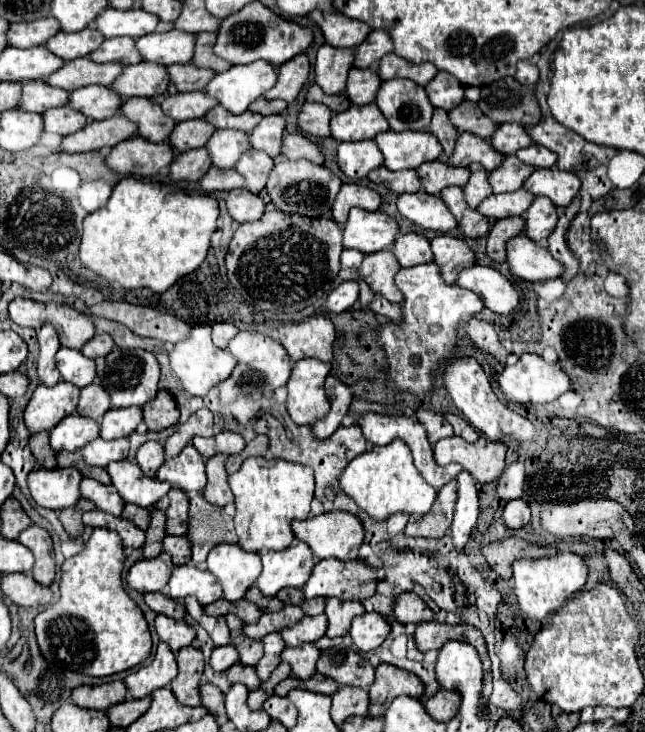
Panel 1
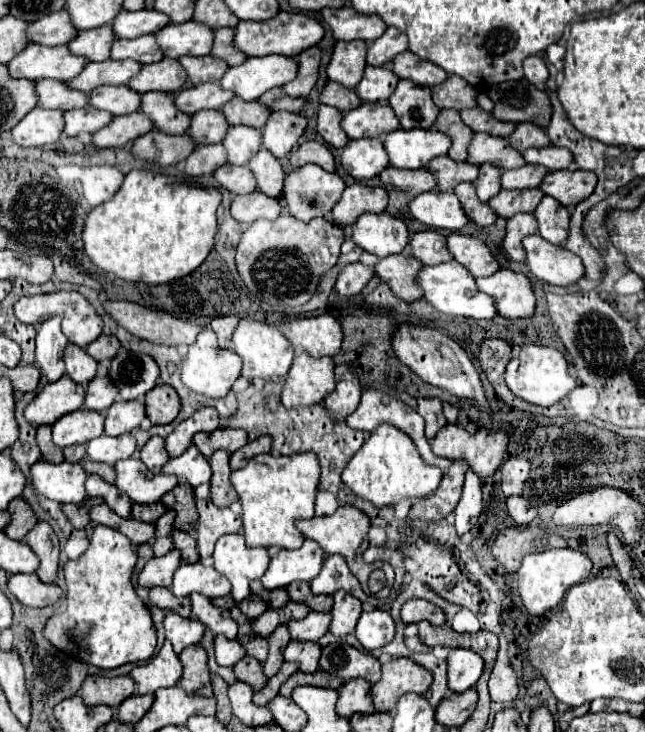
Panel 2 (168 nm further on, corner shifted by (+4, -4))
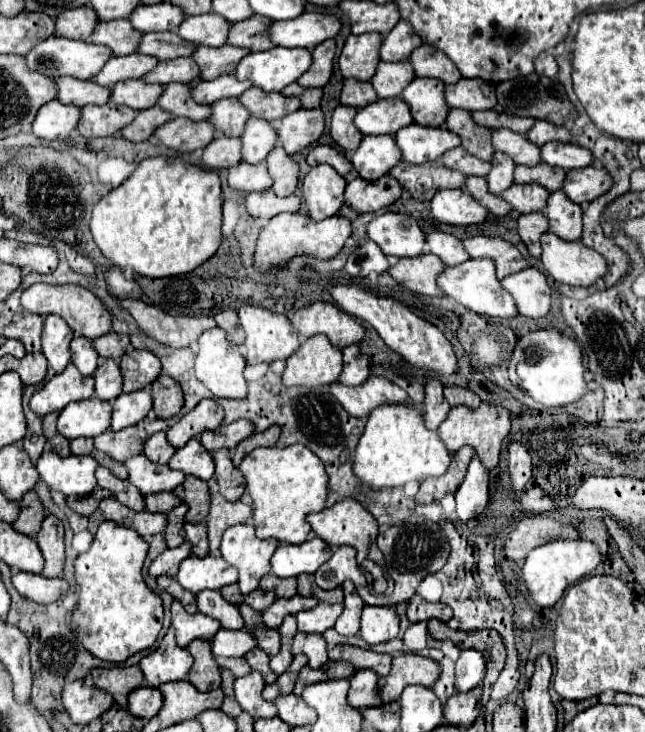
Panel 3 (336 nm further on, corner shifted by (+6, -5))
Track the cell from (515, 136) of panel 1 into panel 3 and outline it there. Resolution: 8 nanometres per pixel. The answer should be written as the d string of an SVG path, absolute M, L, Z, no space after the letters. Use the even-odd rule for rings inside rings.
M535 121L535 125L527 131L527 139L539 147L551 141L569 143L569 131L565 127L557 127L547 121Z

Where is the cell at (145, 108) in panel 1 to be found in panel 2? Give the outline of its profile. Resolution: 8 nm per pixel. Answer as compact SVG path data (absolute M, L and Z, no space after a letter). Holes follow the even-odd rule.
M147 92L143 94L141 112L145 112L161 132L185 134L191 124L189 114L181 114L167 92Z

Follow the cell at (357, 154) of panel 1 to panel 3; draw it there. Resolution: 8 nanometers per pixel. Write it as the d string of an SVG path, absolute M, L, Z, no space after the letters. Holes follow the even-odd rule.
M365 135L359 149L351 153L353 169L365 181L375 181L387 175L387 171L399 161L399 149L395 147L391 135Z

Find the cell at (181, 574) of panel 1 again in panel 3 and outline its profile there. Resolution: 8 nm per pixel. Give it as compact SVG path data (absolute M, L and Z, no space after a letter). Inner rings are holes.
M189 555L187 559L181 561L179 573L175 577L179 585L193 595L205 589L221 589L225 585L237 583L235 567L227 567L221 557L195 557Z

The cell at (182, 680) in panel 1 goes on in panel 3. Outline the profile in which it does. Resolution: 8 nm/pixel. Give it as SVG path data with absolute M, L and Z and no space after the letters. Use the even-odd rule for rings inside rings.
M197 639L191 641L187 651L193 655L193 667L189 671L187 681L193 683L199 691L211 691L217 689L221 685L221 675L219 675L219 667L213 659L211 647L207 639Z

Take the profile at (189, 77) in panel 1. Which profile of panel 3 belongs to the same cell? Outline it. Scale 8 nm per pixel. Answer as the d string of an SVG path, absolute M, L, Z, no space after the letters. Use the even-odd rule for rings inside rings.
M195 47L193 51L193 61L197 63L199 71L201 71L201 79L203 81L211 81L217 79L221 75L229 75L235 71L237 63L247 55L247 51L237 49L237 47Z

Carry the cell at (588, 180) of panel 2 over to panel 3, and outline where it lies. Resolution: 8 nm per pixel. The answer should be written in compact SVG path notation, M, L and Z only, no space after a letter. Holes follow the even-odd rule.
M599 165L567 171L567 177L561 187L567 199L571 199L577 205L589 203L591 199L597 199L609 189L611 189L611 175L607 175L607 171L603 171L603 167Z

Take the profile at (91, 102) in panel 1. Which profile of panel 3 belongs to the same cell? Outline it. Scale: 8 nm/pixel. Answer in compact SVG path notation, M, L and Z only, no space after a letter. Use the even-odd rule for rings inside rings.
M129 79L121 81L111 87L111 103L115 105L127 105L135 111L149 109L157 103L163 87L143 83L141 79Z

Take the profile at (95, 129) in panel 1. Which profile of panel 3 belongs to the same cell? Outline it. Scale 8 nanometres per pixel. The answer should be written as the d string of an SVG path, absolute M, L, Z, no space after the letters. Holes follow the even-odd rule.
M151 107L151 109L143 109L137 113L135 121L131 121L129 125L125 125L119 135L127 141L133 141L133 143L139 143L139 141L147 141L153 131L157 127L161 127L163 123L167 123L171 117L167 115L167 111L163 111L161 107Z

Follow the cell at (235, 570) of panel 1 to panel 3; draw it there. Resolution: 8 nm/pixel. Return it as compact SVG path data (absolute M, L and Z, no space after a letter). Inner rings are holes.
M235 525L223 533L221 555L239 571L239 591L247 595L257 589L259 579L269 573L269 559L277 547L277 541L261 541L255 537L253 525Z

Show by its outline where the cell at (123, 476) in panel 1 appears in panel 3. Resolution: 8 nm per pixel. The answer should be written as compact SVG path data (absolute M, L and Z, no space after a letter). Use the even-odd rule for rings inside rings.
M145 455L127 459L125 467L129 471L129 483L135 485L141 495L173 491L185 481L185 475L181 471L173 471L167 465L151 463Z

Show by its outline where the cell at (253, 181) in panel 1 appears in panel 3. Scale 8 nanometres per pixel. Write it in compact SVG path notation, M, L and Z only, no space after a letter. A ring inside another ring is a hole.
M275 145L271 149L271 153L267 155L267 159L265 159L265 165L267 165L267 171L273 179L271 191L279 197L291 195L297 187L297 177L299 177L299 167L293 161L293 157L287 155L283 151L283 147Z

